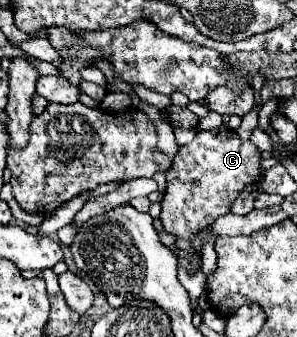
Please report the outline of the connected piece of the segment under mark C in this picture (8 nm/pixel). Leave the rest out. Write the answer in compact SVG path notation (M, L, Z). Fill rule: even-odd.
M220 126L216 130L196 130L190 144L180 146L174 162L166 174L166 192L162 198L162 224L168 234L192 240L196 232L218 216L230 212L232 202L240 192L256 182L262 174L260 150L228 128Z

